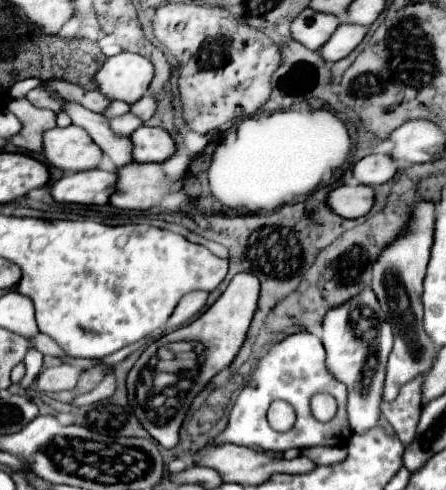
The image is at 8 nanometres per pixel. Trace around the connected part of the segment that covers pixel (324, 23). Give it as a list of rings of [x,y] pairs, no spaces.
[[[306,8],[292,20],[292,38],[312,50],[320,50],[322,44],[332,36],[332,32],[340,26],[340,18],[332,14],[322,14]]]

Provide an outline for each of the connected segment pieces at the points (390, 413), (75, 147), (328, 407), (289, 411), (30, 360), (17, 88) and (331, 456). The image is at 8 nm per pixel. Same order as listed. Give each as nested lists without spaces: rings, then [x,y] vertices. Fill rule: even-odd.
[[[416,376],[416,380],[410,380],[400,388],[400,394],[392,402],[382,402],[380,410],[382,416],[394,426],[396,436],[404,446],[408,446],[414,440],[416,426],[420,420],[422,410],[422,382],[424,376]]]
[[[78,126],[52,128],[44,132],[42,156],[50,166],[60,168],[64,174],[96,168],[102,160],[100,148]]]
[[[316,394],[316,396],[312,396],[310,406],[312,406],[314,418],[320,420],[320,422],[332,420],[336,416],[336,408],[338,408],[336,400],[332,396],[328,396],[328,394]]]
[[[277,400],[270,405],[267,420],[274,430],[278,432],[288,431],[296,421],[296,414],[290,404]]]
[[[30,348],[26,358],[24,358],[24,364],[26,364],[26,376],[22,378],[20,386],[28,390],[34,384],[36,376],[40,374],[40,370],[42,370],[42,354],[36,348]]]
[[[36,78],[19,80],[12,86],[10,94],[13,98],[19,98],[25,96],[28,91],[34,90],[34,88],[46,88],[46,84],[48,84],[48,82]]]
[[[314,446],[310,448],[302,448],[300,454],[304,454],[306,458],[310,458],[314,464],[331,465],[334,462],[340,462],[347,456],[347,448],[341,446]]]

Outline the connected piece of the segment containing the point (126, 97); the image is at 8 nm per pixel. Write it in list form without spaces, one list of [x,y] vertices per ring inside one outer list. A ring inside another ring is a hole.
[[[120,52],[100,66],[94,76],[96,90],[104,92],[108,100],[122,100],[126,104],[138,102],[154,76],[154,68],[148,58],[140,54]]]

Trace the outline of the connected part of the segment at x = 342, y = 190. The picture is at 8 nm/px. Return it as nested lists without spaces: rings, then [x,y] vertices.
[[[338,186],[328,194],[326,200],[328,208],[344,218],[360,218],[368,214],[368,210],[374,204],[374,190],[372,186]]]

